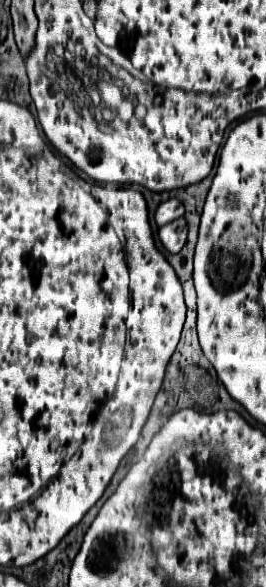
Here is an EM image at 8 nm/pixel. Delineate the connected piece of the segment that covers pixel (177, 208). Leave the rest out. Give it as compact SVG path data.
M167 200L167 202L161 202L159 208L155 210L155 222L157 222L157 226L163 226L167 222L181 218L183 214L185 214L185 208L179 200Z

